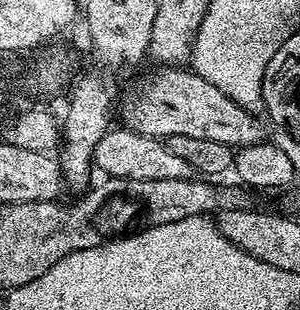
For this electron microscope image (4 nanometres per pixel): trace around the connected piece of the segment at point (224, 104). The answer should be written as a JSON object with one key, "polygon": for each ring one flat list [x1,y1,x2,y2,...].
{"polygon":[[165,67,127,102,121,113,124,126,139,134,160,139,187,136,219,141,232,147,260,142,263,129,254,114,231,101,197,72,183,67]]}

